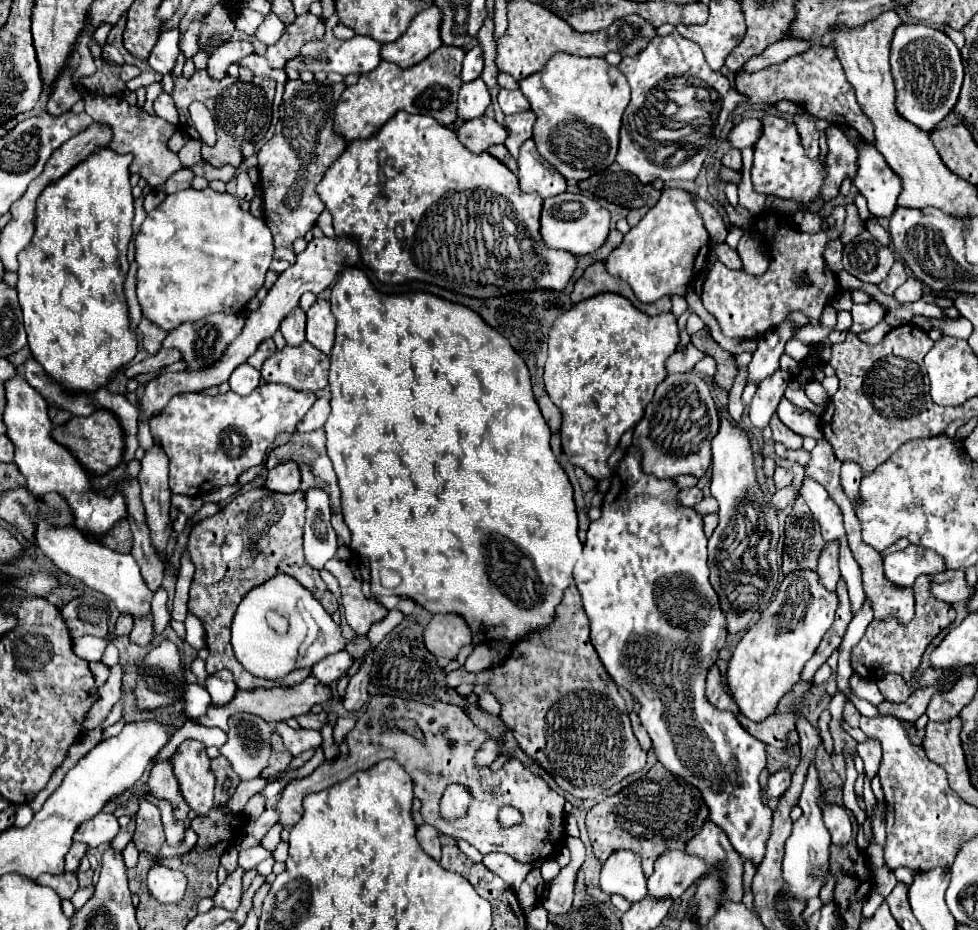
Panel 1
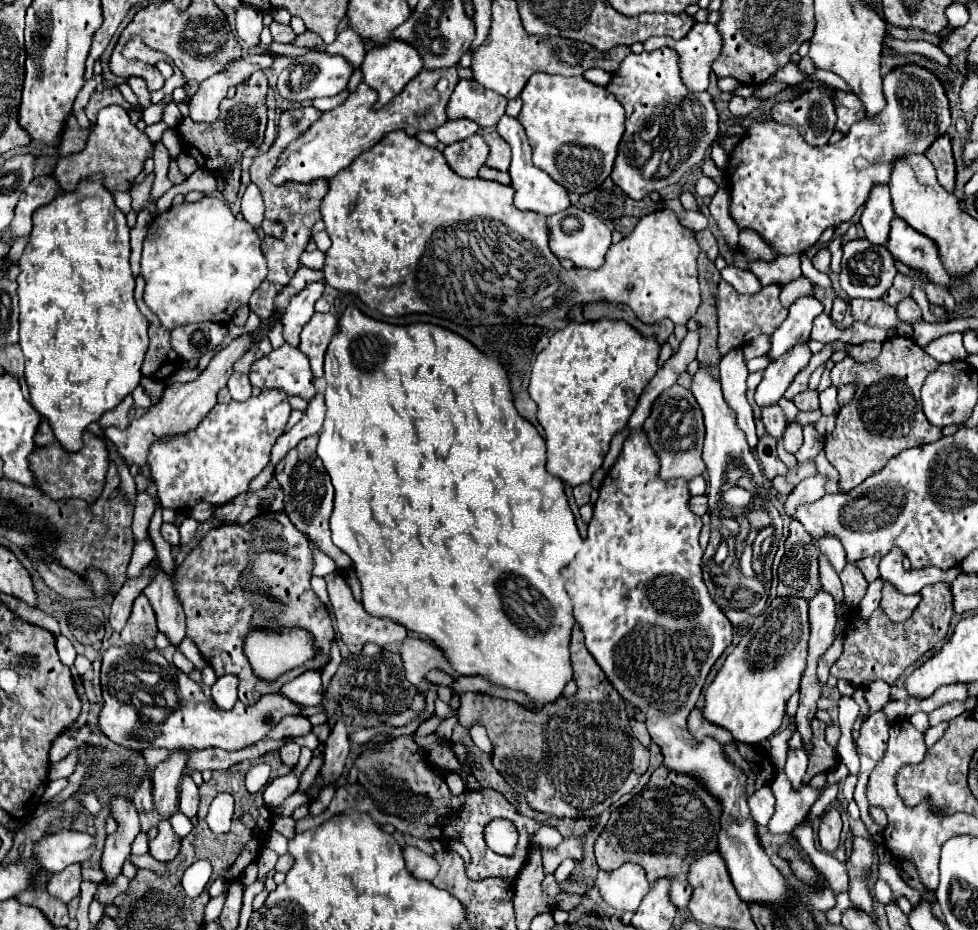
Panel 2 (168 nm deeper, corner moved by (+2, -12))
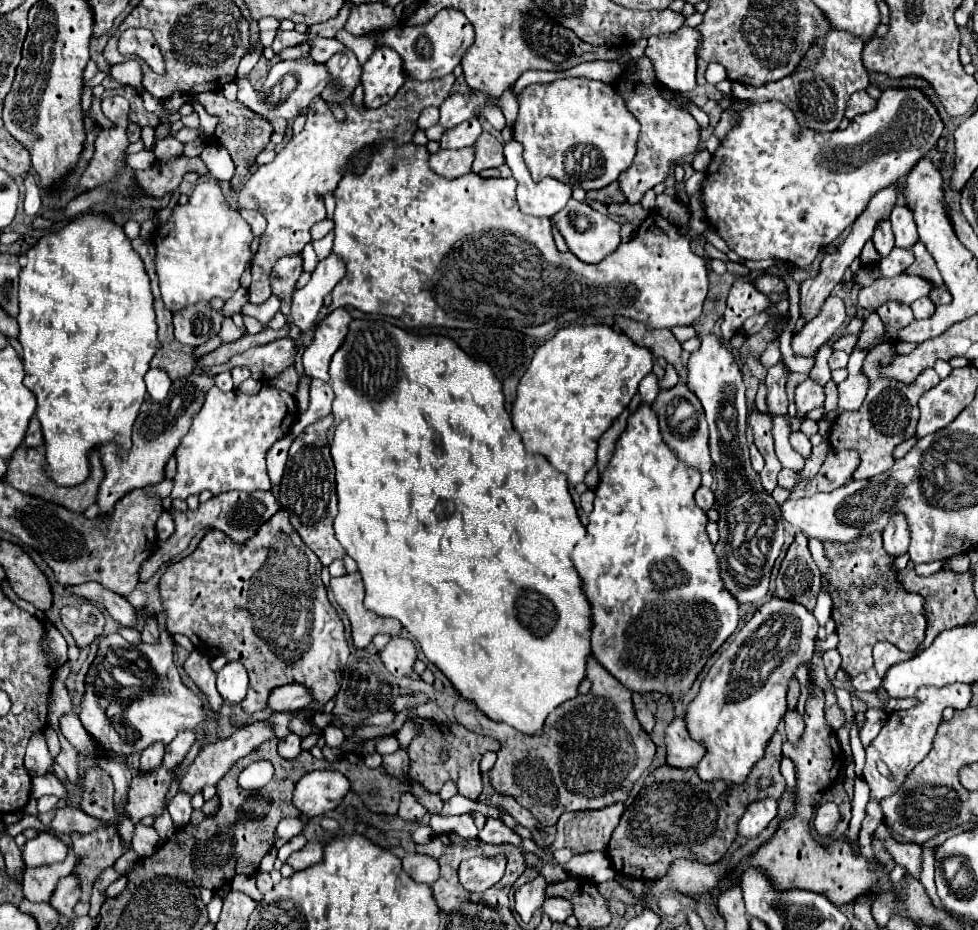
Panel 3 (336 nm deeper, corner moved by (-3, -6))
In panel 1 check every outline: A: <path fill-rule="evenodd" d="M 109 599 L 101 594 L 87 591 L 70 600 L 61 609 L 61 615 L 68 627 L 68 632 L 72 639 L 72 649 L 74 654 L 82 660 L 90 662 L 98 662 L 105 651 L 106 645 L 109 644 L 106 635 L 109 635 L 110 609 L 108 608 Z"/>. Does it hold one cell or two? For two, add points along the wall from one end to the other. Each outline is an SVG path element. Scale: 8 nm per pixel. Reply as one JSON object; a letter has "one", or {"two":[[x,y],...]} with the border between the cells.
{"A":{"two":[[104,638],[87,634],[72,639]]}}

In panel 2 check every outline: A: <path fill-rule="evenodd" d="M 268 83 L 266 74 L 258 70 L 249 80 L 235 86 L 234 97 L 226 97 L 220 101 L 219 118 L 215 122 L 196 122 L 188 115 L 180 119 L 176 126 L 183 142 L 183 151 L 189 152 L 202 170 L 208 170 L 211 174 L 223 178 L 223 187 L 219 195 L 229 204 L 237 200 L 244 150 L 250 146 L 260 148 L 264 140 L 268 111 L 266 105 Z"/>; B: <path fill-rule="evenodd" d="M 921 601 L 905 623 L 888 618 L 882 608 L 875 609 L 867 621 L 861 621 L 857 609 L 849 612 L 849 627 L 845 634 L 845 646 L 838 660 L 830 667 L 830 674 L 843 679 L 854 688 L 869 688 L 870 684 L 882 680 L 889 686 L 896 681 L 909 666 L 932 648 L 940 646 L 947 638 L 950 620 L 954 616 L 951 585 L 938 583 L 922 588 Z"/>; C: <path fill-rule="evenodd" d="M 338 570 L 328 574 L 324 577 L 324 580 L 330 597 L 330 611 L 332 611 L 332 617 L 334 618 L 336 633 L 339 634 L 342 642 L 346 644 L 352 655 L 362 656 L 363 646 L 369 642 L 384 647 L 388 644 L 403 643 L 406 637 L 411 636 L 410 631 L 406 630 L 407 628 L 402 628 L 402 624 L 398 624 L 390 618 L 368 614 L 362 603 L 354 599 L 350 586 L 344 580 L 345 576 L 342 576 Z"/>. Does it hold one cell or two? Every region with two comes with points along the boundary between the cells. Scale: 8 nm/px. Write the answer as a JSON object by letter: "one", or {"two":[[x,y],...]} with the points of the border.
{"A":"one","B":"one","C":"one"}

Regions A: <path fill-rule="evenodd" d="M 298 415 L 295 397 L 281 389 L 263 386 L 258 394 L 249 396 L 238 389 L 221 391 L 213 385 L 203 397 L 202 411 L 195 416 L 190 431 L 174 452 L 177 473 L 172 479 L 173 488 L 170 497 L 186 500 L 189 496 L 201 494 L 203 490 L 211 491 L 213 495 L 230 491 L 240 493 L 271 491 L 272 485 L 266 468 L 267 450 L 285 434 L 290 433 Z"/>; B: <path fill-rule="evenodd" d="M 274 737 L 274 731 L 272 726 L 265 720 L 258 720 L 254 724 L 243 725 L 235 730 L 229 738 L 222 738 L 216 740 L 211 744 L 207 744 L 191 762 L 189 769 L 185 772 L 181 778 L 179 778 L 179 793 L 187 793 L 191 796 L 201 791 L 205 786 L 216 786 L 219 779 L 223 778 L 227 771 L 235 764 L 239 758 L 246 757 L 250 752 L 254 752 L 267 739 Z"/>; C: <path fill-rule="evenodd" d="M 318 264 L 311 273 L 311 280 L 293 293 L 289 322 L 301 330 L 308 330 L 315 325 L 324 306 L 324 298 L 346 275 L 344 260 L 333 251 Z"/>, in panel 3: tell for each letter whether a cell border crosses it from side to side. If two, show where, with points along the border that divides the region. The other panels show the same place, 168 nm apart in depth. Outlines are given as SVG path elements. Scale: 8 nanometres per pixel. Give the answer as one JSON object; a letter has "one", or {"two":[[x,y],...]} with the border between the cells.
{"A":"one","B":"one","C":"one"}

